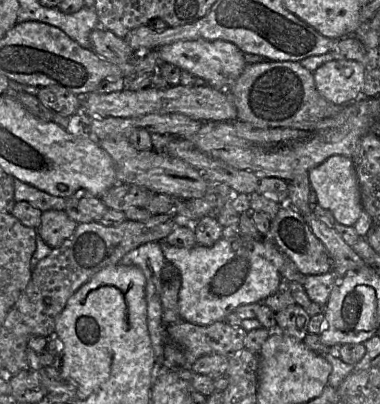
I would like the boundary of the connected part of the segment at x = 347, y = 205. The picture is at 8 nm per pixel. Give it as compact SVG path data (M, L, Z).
M333 155L308 172L308 178L316 202L320 207L329 210L337 223L354 226L363 212L359 183L351 158Z

